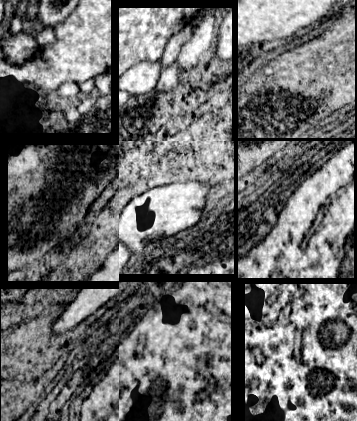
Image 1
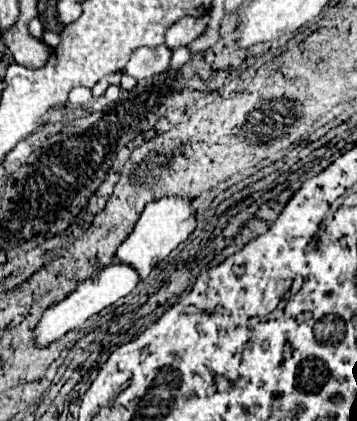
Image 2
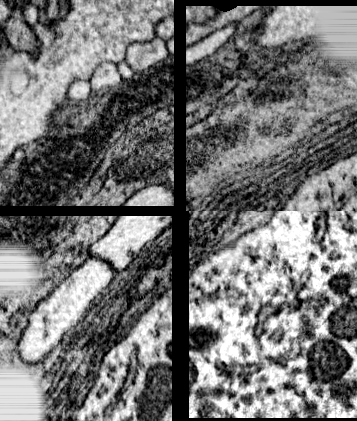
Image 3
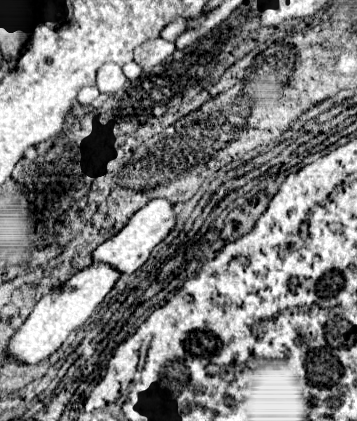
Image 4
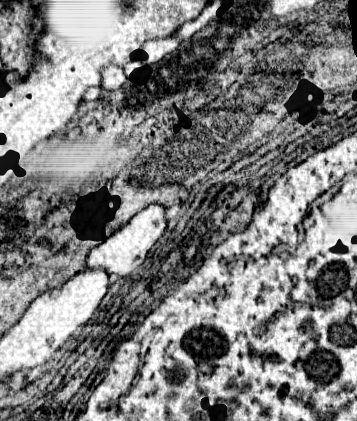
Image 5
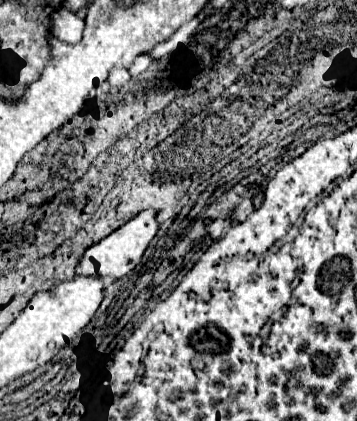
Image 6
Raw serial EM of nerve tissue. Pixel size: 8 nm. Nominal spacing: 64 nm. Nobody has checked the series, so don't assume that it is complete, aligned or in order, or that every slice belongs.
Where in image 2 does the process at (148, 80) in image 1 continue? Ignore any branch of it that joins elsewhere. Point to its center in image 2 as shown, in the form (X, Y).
(146, 62)

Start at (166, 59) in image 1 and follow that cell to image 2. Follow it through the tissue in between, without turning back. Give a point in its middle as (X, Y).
(187, 29)

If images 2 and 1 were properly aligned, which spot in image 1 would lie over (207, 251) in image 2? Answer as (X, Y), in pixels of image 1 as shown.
(202, 244)

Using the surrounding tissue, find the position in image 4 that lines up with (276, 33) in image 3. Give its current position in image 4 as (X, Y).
(269, 18)

